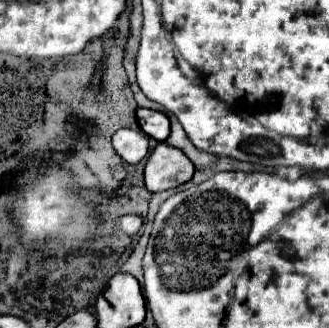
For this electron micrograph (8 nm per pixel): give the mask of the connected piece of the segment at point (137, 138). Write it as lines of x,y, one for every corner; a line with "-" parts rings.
119,129
113,135
113,147
117,151
117,155
135,165
139,163
147,151
149,151
149,137
143,131
133,131
133,129

